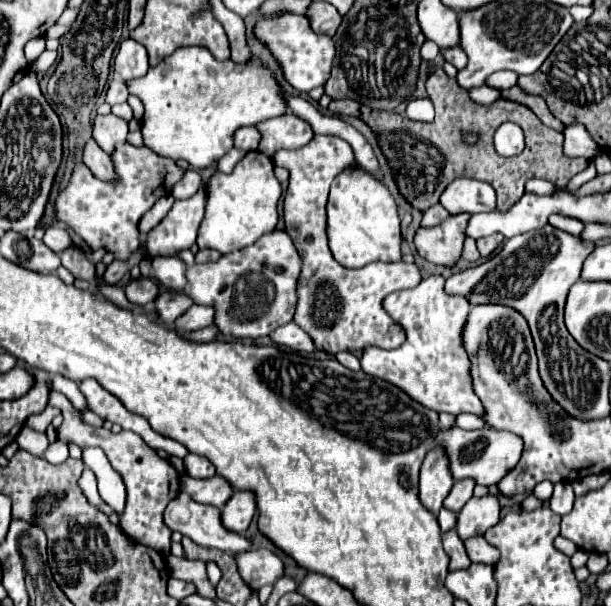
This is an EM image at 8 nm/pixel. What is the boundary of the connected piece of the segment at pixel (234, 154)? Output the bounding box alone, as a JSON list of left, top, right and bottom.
[215,150,245,172]

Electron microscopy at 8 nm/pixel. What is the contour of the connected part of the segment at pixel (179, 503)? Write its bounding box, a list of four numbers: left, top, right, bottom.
[165,492,251,554]

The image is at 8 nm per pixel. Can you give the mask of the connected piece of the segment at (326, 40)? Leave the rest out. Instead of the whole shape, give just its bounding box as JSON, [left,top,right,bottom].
[253,14,335,92]

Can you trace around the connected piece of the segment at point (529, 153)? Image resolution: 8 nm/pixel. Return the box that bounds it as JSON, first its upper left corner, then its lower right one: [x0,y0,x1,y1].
[329,68,587,212]

